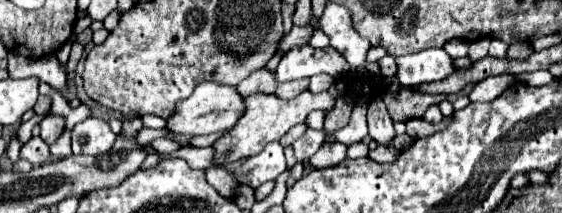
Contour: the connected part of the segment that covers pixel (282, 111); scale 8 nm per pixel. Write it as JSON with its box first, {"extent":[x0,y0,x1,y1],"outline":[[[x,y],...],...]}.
{"extent":[214,92,334,166],"outline":[[[302,92],[298,98],[294,100],[280,100],[274,94],[266,96],[266,94],[252,94],[250,98],[246,98],[246,110],[242,114],[242,118],[236,122],[236,126],[220,136],[214,142],[214,164],[216,166],[224,166],[236,160],[244,160],[250,158],[254,154],[260,154],[260,150],[274,140],[280,140],[292,126],[302,124],[306,120],[306,116],[312,110],[330,110],[334,106],[332,96],[328,92],[322,94],[312,94],[312,92]]]}

